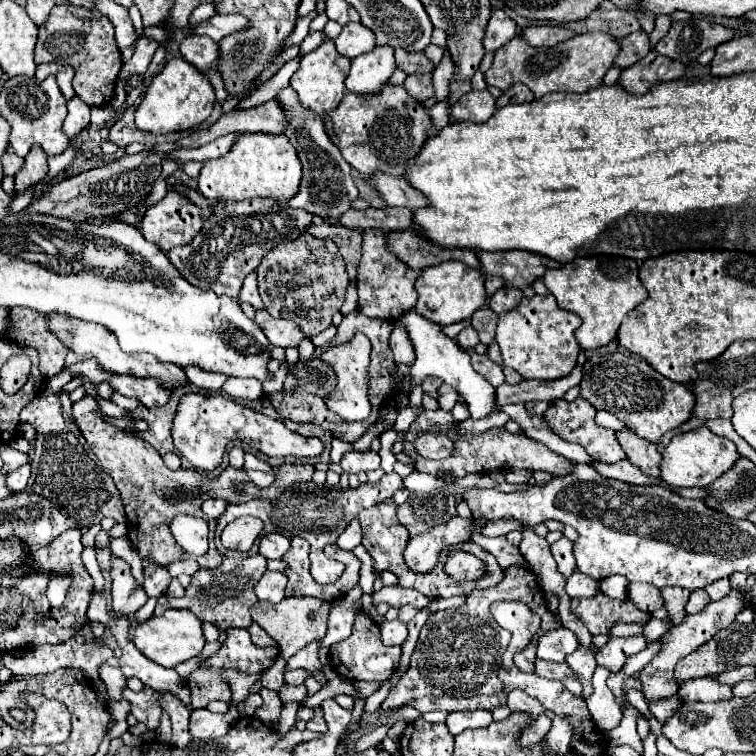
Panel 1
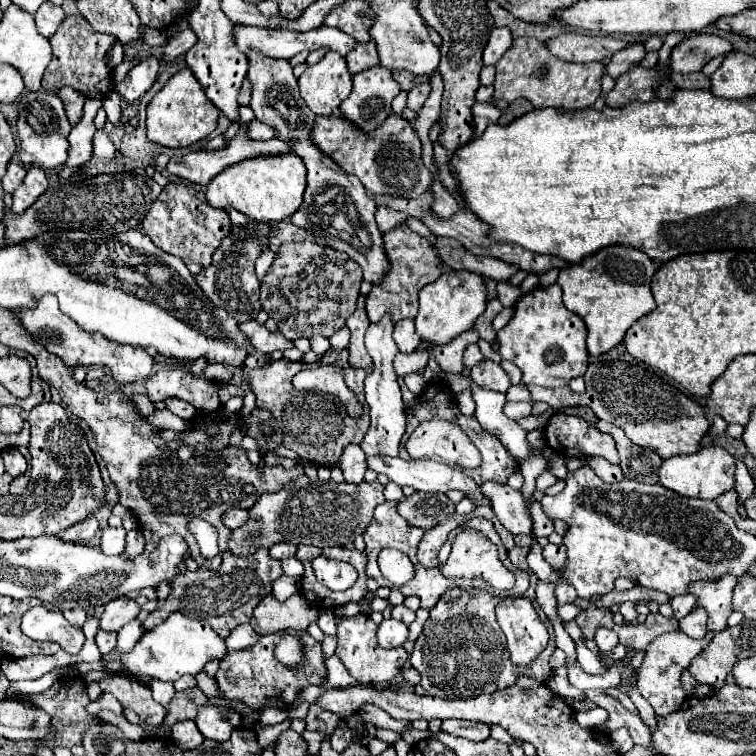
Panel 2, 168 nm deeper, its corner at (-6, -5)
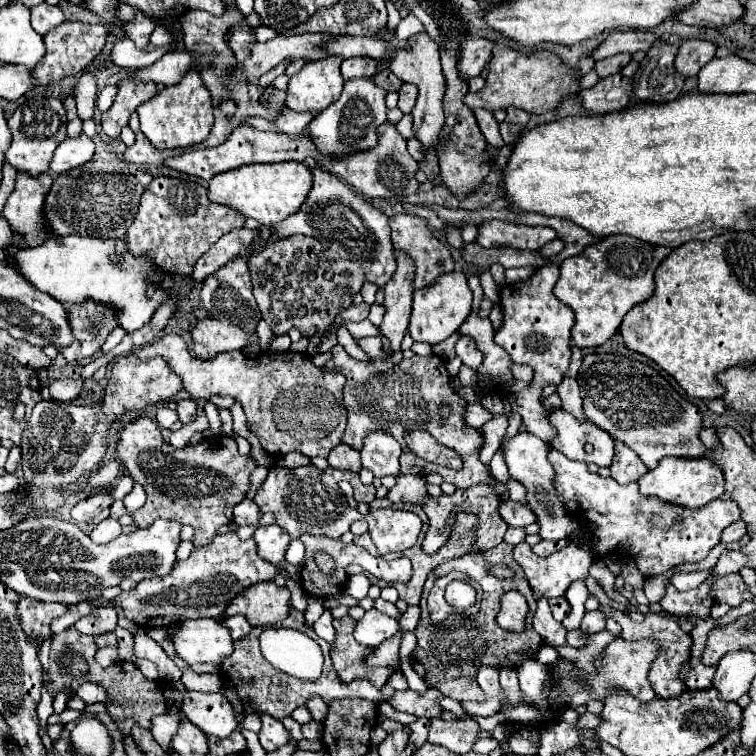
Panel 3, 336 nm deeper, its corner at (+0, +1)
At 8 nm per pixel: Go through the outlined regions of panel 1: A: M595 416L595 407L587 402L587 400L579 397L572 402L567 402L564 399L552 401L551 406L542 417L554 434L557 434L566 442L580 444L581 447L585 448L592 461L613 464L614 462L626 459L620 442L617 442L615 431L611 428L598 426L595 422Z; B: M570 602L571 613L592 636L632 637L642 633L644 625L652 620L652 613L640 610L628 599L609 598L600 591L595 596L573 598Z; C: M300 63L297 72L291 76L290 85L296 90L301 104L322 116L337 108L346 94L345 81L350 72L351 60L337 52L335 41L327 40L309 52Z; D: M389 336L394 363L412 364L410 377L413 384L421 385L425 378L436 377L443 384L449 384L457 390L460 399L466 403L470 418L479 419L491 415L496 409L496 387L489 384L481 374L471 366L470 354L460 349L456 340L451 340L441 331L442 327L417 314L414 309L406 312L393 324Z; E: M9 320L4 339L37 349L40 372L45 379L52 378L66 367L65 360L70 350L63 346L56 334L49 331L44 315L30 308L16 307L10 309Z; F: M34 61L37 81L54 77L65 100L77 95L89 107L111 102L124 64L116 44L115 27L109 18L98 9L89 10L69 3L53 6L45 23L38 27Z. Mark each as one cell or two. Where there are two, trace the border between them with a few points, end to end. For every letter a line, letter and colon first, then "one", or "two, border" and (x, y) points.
A: one
B: two, border (643, 625), (640, 623), (621, 622), (617, 623), (610, 630), (610, 633)
C: one
D: two, border (395, 323), (405, 329), (413, 346), (414, 358), (412, 364)
E: one
F: two, border (36, 65), (53, 61), (69, 65), (73, 70), (71, 85), (76, 94)

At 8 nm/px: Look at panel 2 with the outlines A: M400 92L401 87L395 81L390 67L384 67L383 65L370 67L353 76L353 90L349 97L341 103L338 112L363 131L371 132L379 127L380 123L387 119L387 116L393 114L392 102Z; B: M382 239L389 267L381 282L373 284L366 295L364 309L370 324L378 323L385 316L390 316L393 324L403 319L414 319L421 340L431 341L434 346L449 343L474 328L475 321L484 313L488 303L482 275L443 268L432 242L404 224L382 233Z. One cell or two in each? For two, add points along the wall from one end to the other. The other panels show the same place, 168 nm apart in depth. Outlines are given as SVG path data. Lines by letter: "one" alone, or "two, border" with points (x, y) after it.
A: one
B: two, border (445, 269), (418, 292), (418, 307), (414, 318)

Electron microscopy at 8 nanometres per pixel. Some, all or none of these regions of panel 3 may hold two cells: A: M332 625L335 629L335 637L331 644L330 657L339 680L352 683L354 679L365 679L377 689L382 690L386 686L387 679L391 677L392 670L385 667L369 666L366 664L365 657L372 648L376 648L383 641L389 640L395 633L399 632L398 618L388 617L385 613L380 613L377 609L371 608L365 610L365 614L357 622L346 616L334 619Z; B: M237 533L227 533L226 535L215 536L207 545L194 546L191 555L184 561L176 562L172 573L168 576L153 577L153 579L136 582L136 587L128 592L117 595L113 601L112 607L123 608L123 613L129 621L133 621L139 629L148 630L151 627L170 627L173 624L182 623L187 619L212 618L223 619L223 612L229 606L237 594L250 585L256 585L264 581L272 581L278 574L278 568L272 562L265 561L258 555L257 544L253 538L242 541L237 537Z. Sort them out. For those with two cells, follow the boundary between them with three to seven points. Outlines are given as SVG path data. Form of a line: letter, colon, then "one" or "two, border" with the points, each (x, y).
A: two, border (356, 622), (352, 636), (357, 641), (371, 648)
B: one

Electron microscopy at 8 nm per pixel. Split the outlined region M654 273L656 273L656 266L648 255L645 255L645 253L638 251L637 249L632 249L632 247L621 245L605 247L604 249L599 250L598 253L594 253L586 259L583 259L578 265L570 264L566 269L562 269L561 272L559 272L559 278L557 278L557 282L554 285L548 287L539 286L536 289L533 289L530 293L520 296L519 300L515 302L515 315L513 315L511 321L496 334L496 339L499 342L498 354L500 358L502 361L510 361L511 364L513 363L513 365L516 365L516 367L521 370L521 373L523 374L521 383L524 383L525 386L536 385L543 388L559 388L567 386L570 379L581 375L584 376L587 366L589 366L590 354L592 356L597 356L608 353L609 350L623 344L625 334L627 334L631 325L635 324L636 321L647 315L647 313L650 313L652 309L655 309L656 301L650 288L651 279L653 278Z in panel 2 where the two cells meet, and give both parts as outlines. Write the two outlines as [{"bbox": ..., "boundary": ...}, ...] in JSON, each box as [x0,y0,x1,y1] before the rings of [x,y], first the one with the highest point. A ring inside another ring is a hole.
[{"bbox":[557,245,656,356],"boundary":[[[621,245],[605,247],[583,259],[578,265],[570,264],[559,272],[557,284],[562,290],[563,303],[568,311],[579,315],[585,322],[588,332],[586,347],[592,356],[608,353],[609,350],[623,344],[625,334],[631,325],[655,309],[656,301],[650,288],[654,273],[656,273],[656,266],[648,255],[632,247]]]},{"bbox":[496,284,590,388],"boundary":[[[557,284],[548,287],[537,287],[530,293],[520,296],[515,302],[513,317],[511,321],[498,331],[496,339],[499,342],[498,354],[502,361],[510,361],[511,364],[521,370],[523,376],[521,383],[525,386],[536,385],[543,388],[559,388],[567,386],[570,379],[584,376],[587,366],[589,366],[590,353],[587,351],[587,327],[579,315],[568,311],[563,303],[561,287]]]}]

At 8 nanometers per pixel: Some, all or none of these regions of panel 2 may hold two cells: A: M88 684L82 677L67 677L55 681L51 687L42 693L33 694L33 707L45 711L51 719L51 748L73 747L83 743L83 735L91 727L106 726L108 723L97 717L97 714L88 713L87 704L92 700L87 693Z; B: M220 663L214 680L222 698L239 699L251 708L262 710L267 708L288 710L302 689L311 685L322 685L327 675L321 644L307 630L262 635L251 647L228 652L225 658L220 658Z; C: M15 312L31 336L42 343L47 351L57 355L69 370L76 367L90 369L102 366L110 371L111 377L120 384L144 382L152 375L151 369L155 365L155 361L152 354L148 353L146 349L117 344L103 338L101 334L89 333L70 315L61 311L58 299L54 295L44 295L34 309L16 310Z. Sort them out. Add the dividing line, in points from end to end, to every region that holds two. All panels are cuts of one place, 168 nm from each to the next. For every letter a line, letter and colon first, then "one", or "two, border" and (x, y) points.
A: one
B: two, border (282, 632), (273, 652), (287, 666), (294, 666), (302, 658), (301, 645), (289, 632)
C: one

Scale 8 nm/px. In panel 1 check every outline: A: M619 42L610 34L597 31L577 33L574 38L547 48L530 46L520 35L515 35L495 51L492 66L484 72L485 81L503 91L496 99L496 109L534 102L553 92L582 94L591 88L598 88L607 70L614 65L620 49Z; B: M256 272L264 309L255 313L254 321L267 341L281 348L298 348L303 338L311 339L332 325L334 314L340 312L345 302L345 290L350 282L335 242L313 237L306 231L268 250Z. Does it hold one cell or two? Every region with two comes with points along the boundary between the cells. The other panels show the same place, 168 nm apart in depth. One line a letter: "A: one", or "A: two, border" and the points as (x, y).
A: two, border (503, 91), (513, 83), (521, 82), (533, 94), (534, 99)
B: two, border (264, 309), (274, 317), (282, 317), (292, 321), (306, 336)

